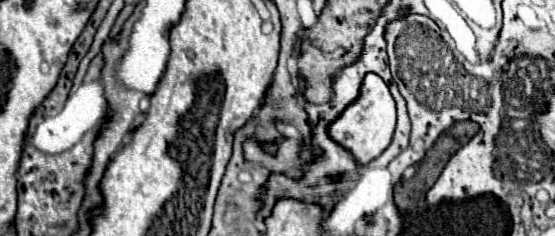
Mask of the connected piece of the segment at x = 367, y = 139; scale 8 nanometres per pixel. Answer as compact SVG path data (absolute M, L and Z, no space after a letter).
M366 73L358 97L334 121L328 123L328 135L332 141L344 147L358 165L366 165L378 159L382 151L390 145L394 125L396 125L396 103L388 91L388 85L376 73Z

